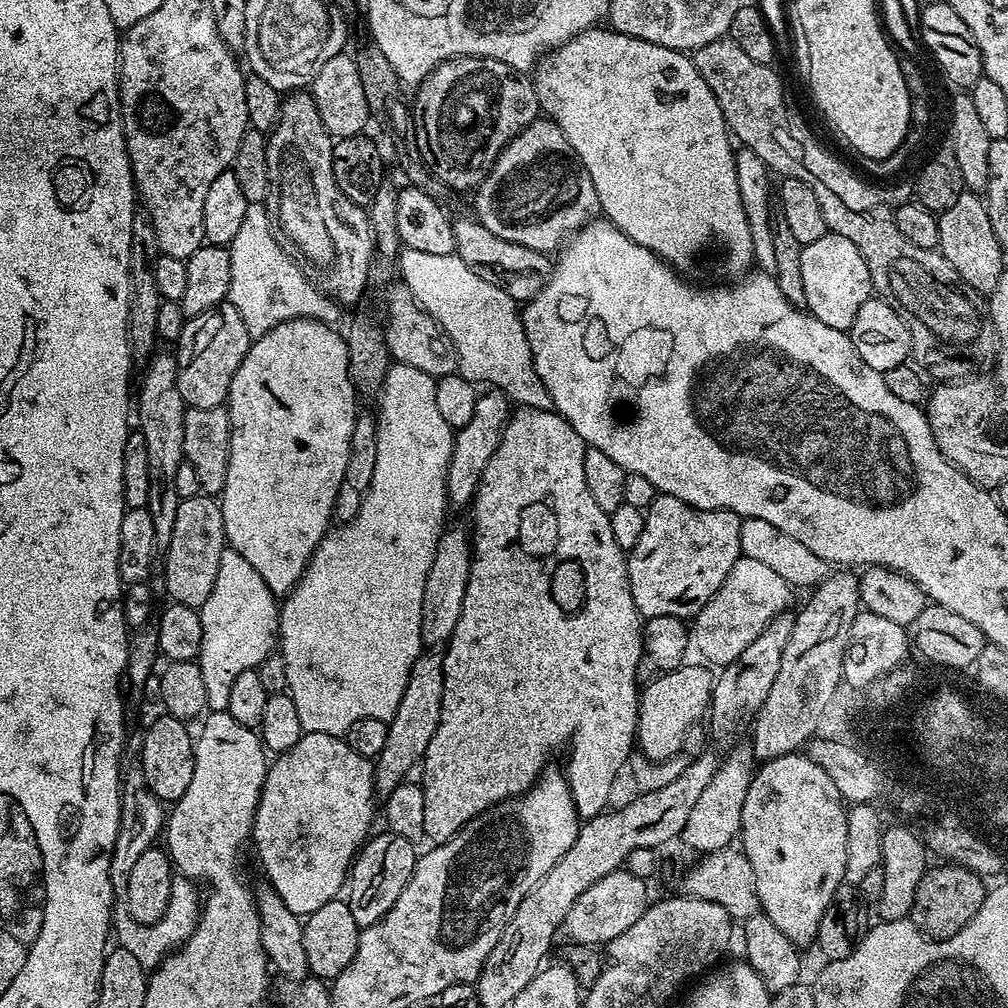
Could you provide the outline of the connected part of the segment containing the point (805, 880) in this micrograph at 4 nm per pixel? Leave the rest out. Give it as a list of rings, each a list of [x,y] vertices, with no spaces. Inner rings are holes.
[[[799,751],[786,753],[782,757],[776,757],[761,763],[759,767],[752,773],[752,781],[750,782],[750,790],[746,790],[746,806],[742,806],[742,822],[740,823],[739,843],[742,845],[744,857],[750,862],[752,873],[754,874],[754,882],[756,883],[756,893],[760,899],[759,911],[770,918],[770,922],[774,922],[774,926],[778,926],[778,930],[782,930],[782,934],[786,934],[786,938],[790,938],[790,942],[794,942],[798,946],[811,945],[815,941],[818,934],[818,926],[822,922],[822,914],[826,914],[826,906],[830,906],[830,898],[834,898],[834,894],[839,890],[844,881],[844,871],[847,864],[847,816],[845,801],[841,799],[838,790],[835,789],[834,783],[830,780],[830,775],[818,763],[812,761],[806,754]]]

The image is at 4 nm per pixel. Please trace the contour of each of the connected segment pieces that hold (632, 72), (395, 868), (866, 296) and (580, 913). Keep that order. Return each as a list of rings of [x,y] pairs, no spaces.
[[[597,26],[571,36],[551,54],[541,56],[534,69],[534,87],[538,94],[541,113],[556,124],[558,130],[562,130],[562,134],[566,134],[566,142],[570,142],[574,154],[590,174],[590,182],[594,182],[599,211],[613,226],[622,230],[622,234],[638,242],[638,246],[646,246],[646,250],[650,250],[655,256],[672,265],[681,274],[689,274],[688,272],[694,271],[695,268],[744,274],[753,267],[752,223],[748,220],[748,211],[744,208],[742,194],[738,190],[733,141],[730,139],[728,124],[724,121],[724,115],[718,106],[718,98],[714,98],[710,86],[706,86],[706,78],[702,78],[702,74],[698,74],[698,70],[692,65],[691,55],[668,49],[666,46],[655,45],[654,42],[643,41],[642,38],[618,33],[608,26]]]
[[[387,830],[378,832],[365,843],[353,860],[350,879],[346,884],[350,914],[354,914],[354,922],[361,930],[377,924],[388,913],[390,906],[398,902],[398,894],[406,890],[406,882],[410,882],[410,874],[414,874],[418,859],[417,845],[413,841]]]
[[[827,231],[822,238],[818,238],[818,242],[801,247],[800,261],[807,311],[818,318],[818,322],[826,322],[826,326],[834,326],[834,330],[848,332],[862,302],[869,300],[874,292],[870,270],[862,254],[858,254],[858,246],[842,238],[842,234]]]
[[[617,870],[606,874],[606,878],[598,878],[590,890],[584,894],[568,911],[563,927],[568,928],[568,932],[573,941],[578,944],[590,944],[593,946],[607,946],[618,934],[626,934],[638,918],[647,910],[650,897],[648,897],[649,885],[642,878],[630,874],[626,870]]]

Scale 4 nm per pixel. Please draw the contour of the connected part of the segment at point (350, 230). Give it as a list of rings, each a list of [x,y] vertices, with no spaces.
[[[311,91],[289,92],[281,99],[280,117],[271,132],[267,133],[266,139],[266,170],[270,178],[266,205],[271,227],[300,251],[298,264],[320,292],[331,297],[340,306],[358,303],[368,284],[368,275],[372,272],[372,255],[378,251],[376,233],[372,231],[369,213],[361,205],[350,202],[350,198],[346,198],[346,194],[338,190],[338,182],[334,182],[334,140],[328,135],[318,114],[318,106]]]

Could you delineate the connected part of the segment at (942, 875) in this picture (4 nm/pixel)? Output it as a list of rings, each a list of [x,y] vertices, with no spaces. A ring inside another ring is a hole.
[[[949,862],[941,863],[940,866],[941,868],[929,867],[922,882],[918,882],[910,919],[925,937],[949,940],[968,925],[974,914],[978,914],[986,895],[986,887],[984,888],[985,881],[970,869]]]

